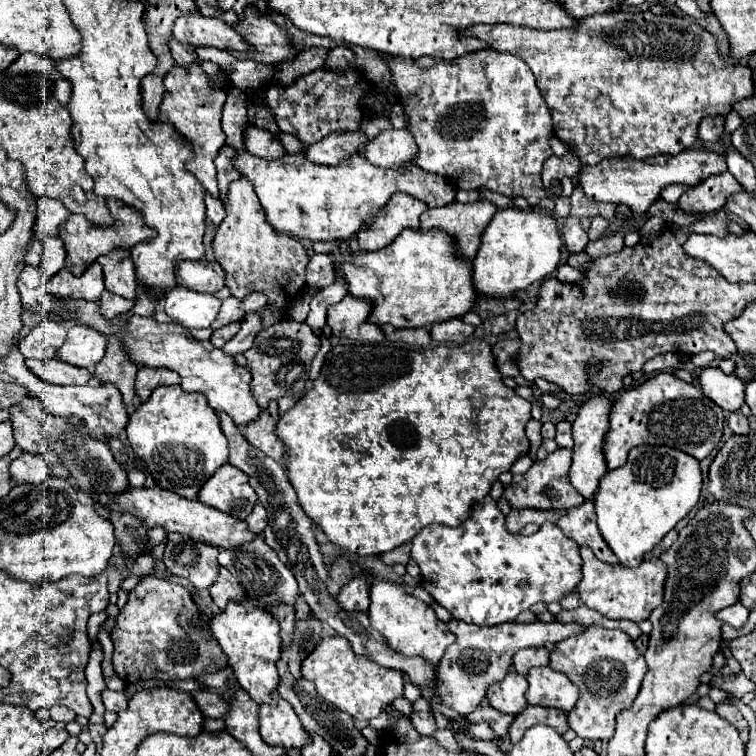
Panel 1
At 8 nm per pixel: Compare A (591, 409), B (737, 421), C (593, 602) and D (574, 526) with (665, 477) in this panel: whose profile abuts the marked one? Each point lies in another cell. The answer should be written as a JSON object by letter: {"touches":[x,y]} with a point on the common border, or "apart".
{"A":{"touches":[598,484]},"B":"apart","C":{"touches":[630,567]},"D":{"touches":[601,535]}}

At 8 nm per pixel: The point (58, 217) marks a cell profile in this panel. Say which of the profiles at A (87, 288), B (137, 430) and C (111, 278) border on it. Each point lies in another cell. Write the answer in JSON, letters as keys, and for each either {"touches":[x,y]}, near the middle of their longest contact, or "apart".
{"A":"apart","B":"apart","C":"apart"}

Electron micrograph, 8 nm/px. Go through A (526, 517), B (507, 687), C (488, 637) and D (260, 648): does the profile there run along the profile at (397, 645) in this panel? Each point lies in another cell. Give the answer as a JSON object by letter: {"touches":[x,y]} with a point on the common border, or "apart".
{"A":"apart","B":"apart","C":{"touches":[449,645]},"D":"apart"}

